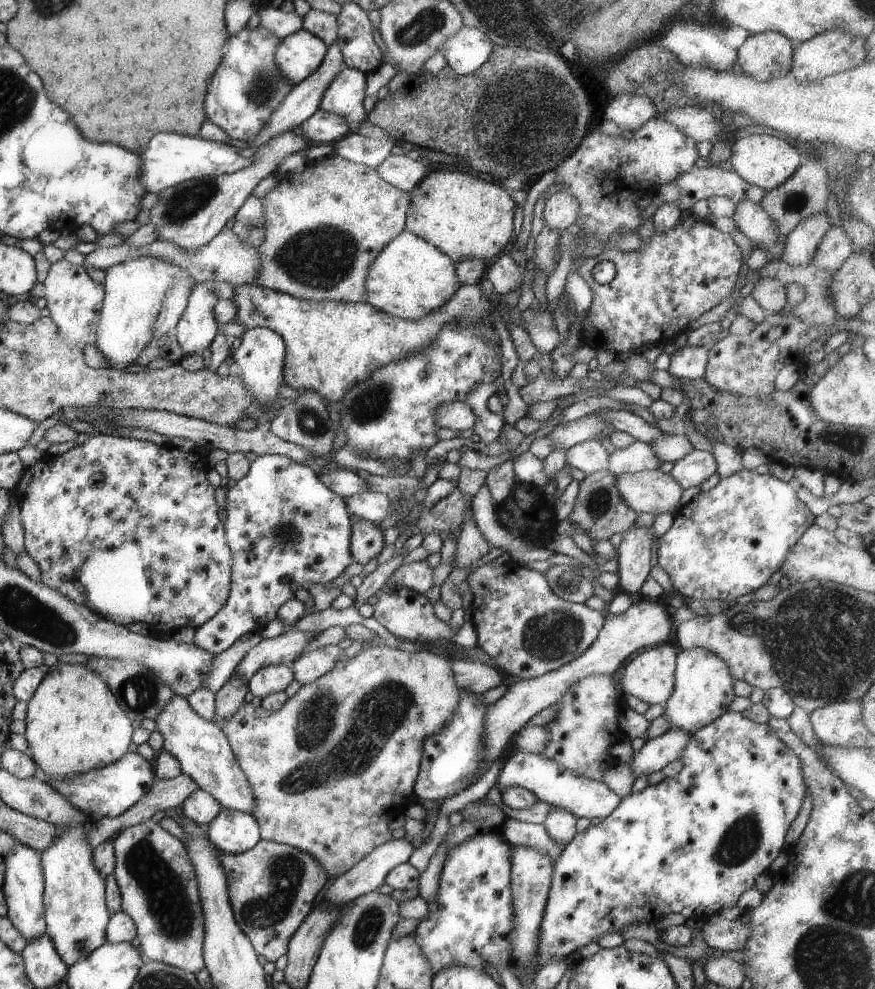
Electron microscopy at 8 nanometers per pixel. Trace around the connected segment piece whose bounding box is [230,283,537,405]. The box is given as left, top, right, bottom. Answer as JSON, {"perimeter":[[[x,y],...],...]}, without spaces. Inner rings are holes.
{"perimeter":[[[479,283],[459,286],[441,308],[425,314],[419,320],[389,316],[369,303],[312,301],[251,284],[233,286],[230,300],[236,310],[233,323],[247,329],[269,328],[283,339],[285,356],[281,378],[284,384],[298,391],[313,390],[327,404],[336,405],[354,384],[367,380],[377,368],[421,352],[437,336],[441,326],[453,318],[473,318],[491,325],[497,316],[509,332],[519,364],[524,365],[537,355],[529,334],[520,324],[517,306],[507,306],[503,300],[493,306]]]}

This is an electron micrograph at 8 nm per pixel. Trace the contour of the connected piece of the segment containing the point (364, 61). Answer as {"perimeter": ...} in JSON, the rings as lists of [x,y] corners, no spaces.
{"perimeter":[[[347,3],[341,5],[341,12],[337,16],[337,46],[341,48],[341,56],[345,66],[367,73],[375,70],[383,63],[383,54],[371,34],[371,23],[367,19],[366,11],[356,4]]]}

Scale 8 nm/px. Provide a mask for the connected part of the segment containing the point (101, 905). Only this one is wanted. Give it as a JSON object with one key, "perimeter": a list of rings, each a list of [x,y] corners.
{"perimeter":[[[60,826],[59,834],[40,852],[45,933],[68,967],[106,942],[105,926],[110,914],[104,900],[104,878],[95,870],[91,852],[93,849],[82,826]]]}

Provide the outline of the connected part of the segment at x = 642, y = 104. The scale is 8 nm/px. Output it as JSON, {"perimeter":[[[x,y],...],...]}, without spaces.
{"perimeter":[[[619,94],[609,98],[608,103],[603,118],[630,133],[657,112],[653,102],[645,94]]]}

